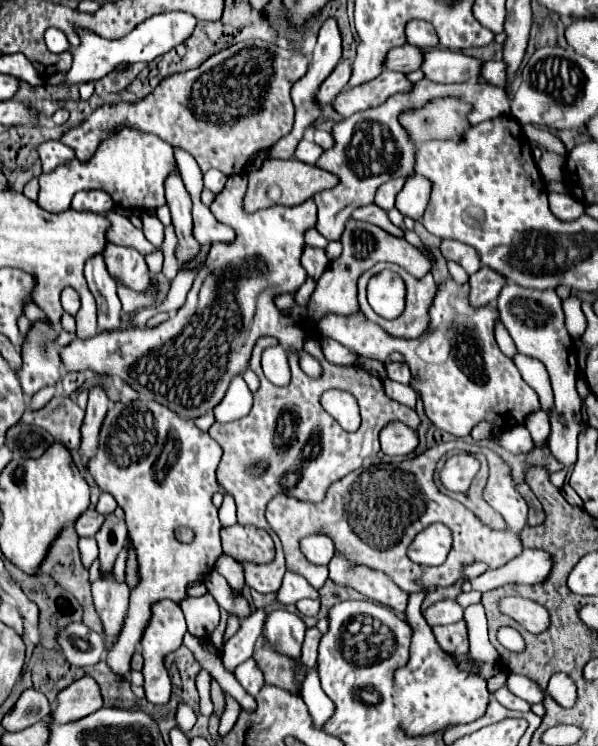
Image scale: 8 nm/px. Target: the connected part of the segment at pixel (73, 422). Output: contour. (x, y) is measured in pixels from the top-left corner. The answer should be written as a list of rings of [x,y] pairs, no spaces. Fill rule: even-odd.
[[[54,397],[46,407],[32,411],[26,407],[20,423],[48,429],[54,439],[60,439],[68,449],[78,449],[80,425],[84,411],[70,397]]]

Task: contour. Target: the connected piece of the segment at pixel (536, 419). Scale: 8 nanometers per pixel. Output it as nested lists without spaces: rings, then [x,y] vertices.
[[[536,411],[532,415],[526,417],[526,429],[530,431],[534,443],[538,447],[544,447],[546,441],[548,441],[548,435],[550,435],[550,421],[548,421],[548,413],[544,411]]]

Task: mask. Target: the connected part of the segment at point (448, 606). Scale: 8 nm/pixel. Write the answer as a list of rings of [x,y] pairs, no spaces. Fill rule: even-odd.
[[[442,599],[438,603],[432,603],[424,609],[424,619],[430,623],[430,627],[436,625],[450,625],[462,619],[462,607],[456,603],[456,599]]]

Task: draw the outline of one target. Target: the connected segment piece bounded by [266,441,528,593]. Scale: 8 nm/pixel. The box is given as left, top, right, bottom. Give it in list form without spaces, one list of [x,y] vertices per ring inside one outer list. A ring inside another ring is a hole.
[[[448,441],[428,449],[426,453],[414,459],[404,459],[400,463],[378,463],[366,469],[360,467],[352,471],[348,477],[332,483],[328,487],[324,501],[320,503],[300,503],[290,495],[276,495],[266,507],[266,517],[270,527],[274,529],[274,533],[280,537],[284,545],[286,567],[306,577],[306,581],[315,589],[320,589],[328,579],[327,566],[314,565],[302,555],[300,533],[328,535],[338,545],[336,551],[340,551],[340,545],[362,545],[364,547],[362,561],[372,561],[372,569],[386,573],[406,593],[418,593],[418,591],[430,591],[436,587],[454,585],[458,579],[462,579],[462,569],[474,561],[484,561],[490,567],[502,567],[504,563],[520,555],[522,551],[520,531],[526,527],[528,505],[524,497],[516,491],[516,485],[512,483],[510,465],[502,461],[500,455],[484,447],[484,455],[488,457],[490,477],[488,477],[488,485],[484,487],[483,499],[506,521],[506,529],[496,531],[484,525],[462,503],[440,493],[438,487],[434,485],[432,479],[434,467],[438,459],[452,449],[478,451],[476,445],[468,445],[464,441]],[[436,521],[444,523],[452,531],[454,537],[452,549],[440,567],[420,567],[408,559],[406,549],[410,541],[424,527]]]

